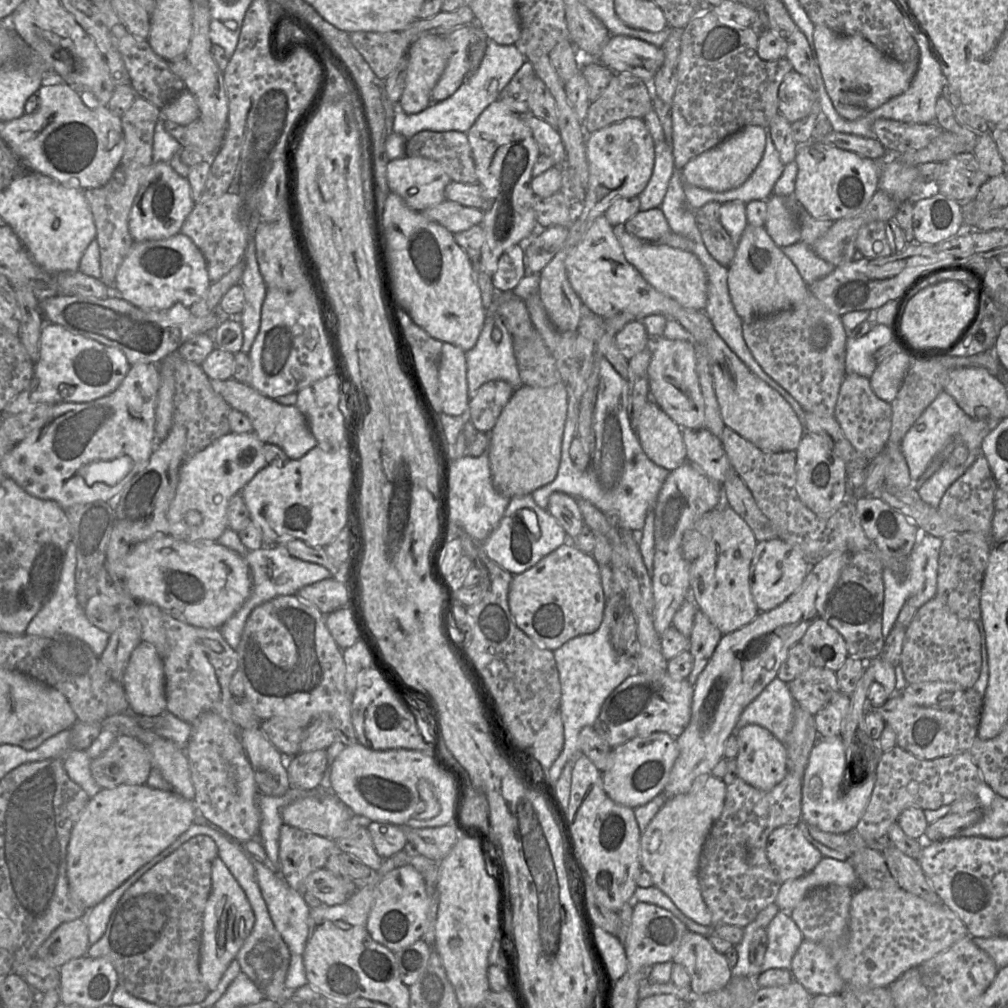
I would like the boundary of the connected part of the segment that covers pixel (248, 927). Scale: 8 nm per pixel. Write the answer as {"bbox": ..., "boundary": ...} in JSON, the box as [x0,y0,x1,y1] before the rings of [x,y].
{"bbox":[199,856,254,992],"boundary":[[[217,856],[212,862],[211,891],[203,914],[199,957],[199,970],[210,992],[217,988],[230,963],[236,958],[250,935],[254,922],[254,912],[245,892]]]}

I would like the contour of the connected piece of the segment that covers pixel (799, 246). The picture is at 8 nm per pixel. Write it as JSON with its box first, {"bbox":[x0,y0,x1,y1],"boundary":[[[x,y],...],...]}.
{"bbox":[780,242,835,287],"boundary":[[[802,242],[780,247],[780,249],[795,265],[808,287],[815,281],[829,275],[835,268],[833,264],[820,258],[811,246]]]}

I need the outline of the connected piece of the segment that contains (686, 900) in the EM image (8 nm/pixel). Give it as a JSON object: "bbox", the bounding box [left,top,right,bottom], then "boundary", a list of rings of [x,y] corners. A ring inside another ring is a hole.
{"bbox":[640,773,726,926],"boundary":[[[711,773],[700,775],[690,791],[663,804],[640,837],[640,866],[685,916],[703,926],[711,925],[712,914],[700,890],[700,856],[713,824],[723,811],[726,787],[722,779]]]}

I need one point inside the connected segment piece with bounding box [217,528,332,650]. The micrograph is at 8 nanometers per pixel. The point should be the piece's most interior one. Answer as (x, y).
(274, 572)

